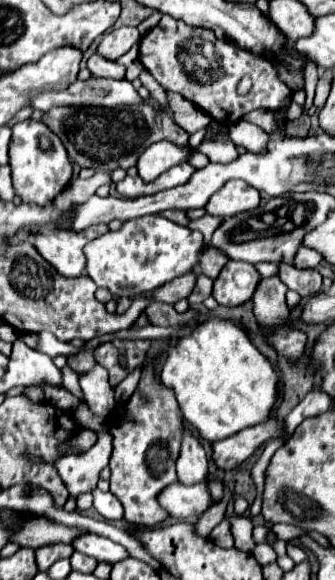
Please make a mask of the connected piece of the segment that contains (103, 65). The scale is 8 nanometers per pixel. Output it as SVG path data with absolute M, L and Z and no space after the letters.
M94 53L88 59L88 69L96 77L112 77L112 79L124 79L126 77L126 67L124 65L120 65L116 61L110 61L110 59L104 59L98 53Z

